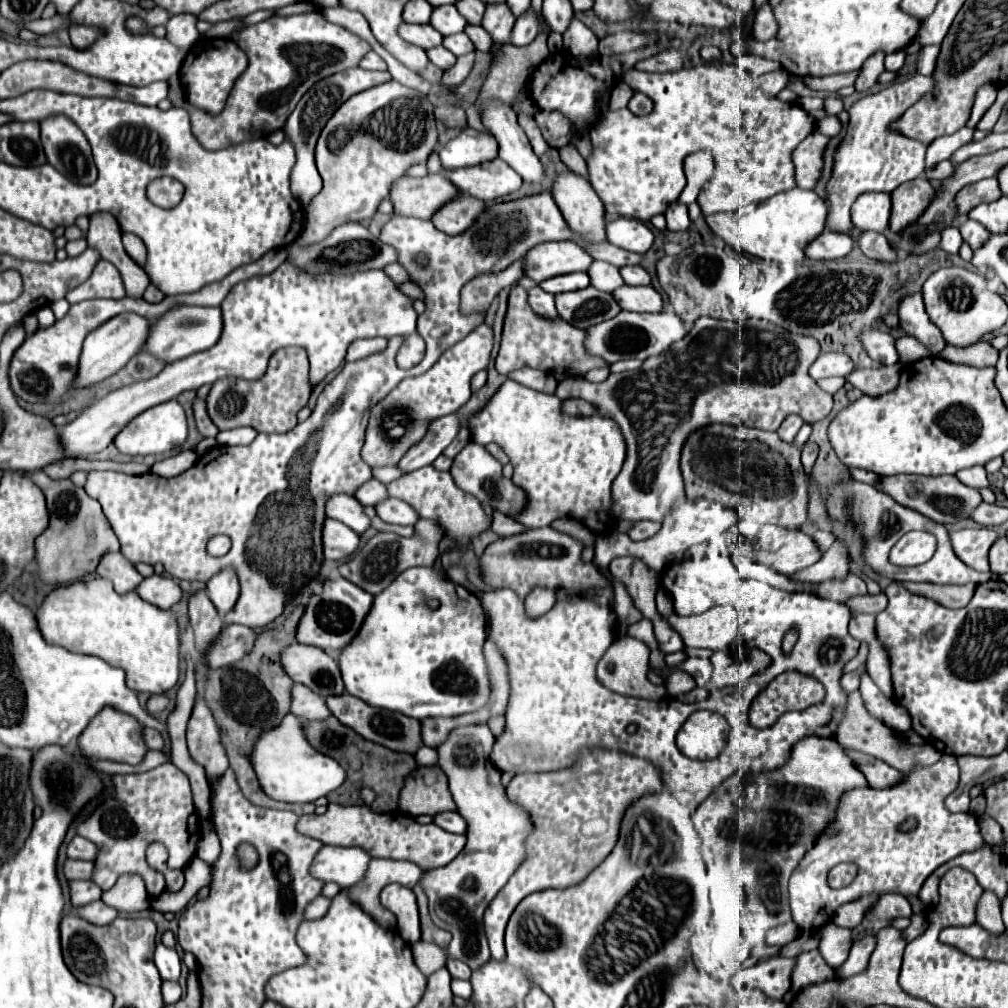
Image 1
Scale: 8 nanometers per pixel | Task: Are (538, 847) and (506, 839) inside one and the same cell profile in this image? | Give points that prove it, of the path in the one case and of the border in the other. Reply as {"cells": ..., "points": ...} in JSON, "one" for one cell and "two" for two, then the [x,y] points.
{"cells":"two","points":[[515,870],[527,857],[524,843],[533,831],[533,823],[530,817]]}

